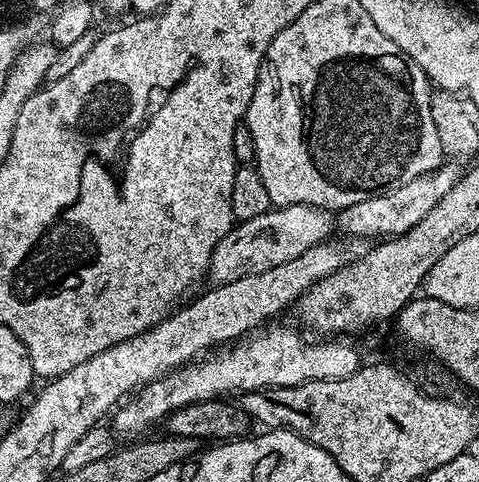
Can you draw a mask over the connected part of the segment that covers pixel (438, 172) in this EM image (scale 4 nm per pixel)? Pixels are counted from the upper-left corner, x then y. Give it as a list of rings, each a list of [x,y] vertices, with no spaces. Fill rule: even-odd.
[[[442,163],[441,167],[436,168],[433,172],[423,174],[419,178],[413,178],[411,182],[407,182],[403,186],[393,188],[389,192],[379,194],[375,198],[367,198],[363,202],[355,202],[355,206],[347,206],[340,209],[335,216],[336,227],[340,231],[342,228],[346,232],[344,235],[349,238],[357,238],[353,236],[377,236],[375,238],[402,236],[407,230],[411,230],[419,222],[423,222],[423,218],[427,218],[428,212],[435,207],[435,202],[440,202],[443,199],[443,194],[448,194],[451,186],[455,186],[455,182],[461,180],[462,169],[460,167],[456,168],[453,164],[456,163]]]

